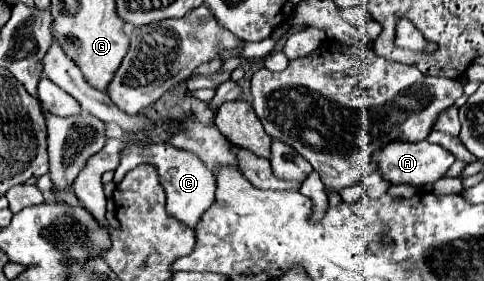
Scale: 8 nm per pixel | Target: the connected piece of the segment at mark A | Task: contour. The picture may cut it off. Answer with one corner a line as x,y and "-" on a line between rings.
393,140
393,142
387,142
379,152
375,152
375,156
371,156
371,162
377,164
377,170
383,174
387,182
391,182
391,186
407,184
407,186
423,188
443,178
451,168
451,164
455,162
455,156
437,144
429,144
427,140
423,142

